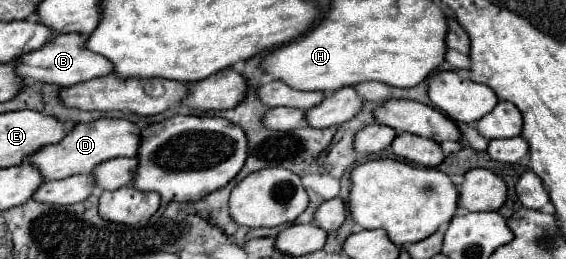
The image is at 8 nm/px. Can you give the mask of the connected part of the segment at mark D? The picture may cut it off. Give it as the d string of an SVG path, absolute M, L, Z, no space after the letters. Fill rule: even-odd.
M101 118L89 124L75 124L65 138L59 144L43 146L43 150L37 150L27 158L31 166L43 174L43 180L61 180L69 178L75 174L89 174L97 164L119 158L119 156L129 156L133 158L139 148L139 138L141 138L141 128L129 120L119 120L119 118Z

